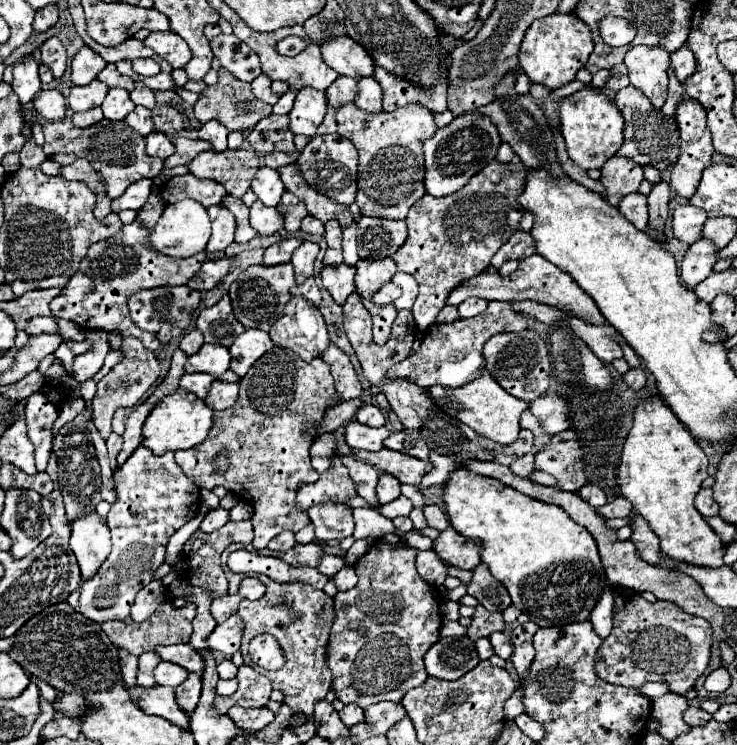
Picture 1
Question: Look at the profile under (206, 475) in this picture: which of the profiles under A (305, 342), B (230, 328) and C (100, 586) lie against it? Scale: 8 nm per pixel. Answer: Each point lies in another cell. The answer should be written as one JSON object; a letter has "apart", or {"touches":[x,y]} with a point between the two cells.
{"A":{"touches":[297,354]},"B":"apart","C":{"touches":[184,472]}}

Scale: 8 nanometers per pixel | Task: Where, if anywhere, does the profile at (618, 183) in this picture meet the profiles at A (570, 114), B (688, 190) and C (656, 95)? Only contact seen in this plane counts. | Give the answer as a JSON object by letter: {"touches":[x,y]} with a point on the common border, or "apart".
{"A":{"touches":[607,160]},"B":"apart","C":"apart"}

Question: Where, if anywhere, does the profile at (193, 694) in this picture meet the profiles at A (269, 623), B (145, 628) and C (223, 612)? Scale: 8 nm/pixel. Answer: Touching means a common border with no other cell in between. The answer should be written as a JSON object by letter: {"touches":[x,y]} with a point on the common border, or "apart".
{"A":"apart","B":"apart","C":"apart"}

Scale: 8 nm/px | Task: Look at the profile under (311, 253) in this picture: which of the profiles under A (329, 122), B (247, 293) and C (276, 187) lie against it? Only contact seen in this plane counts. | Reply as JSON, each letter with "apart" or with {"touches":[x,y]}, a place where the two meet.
{"A":"apart","B":{"touches":[294,273]},"C":"apart"}

